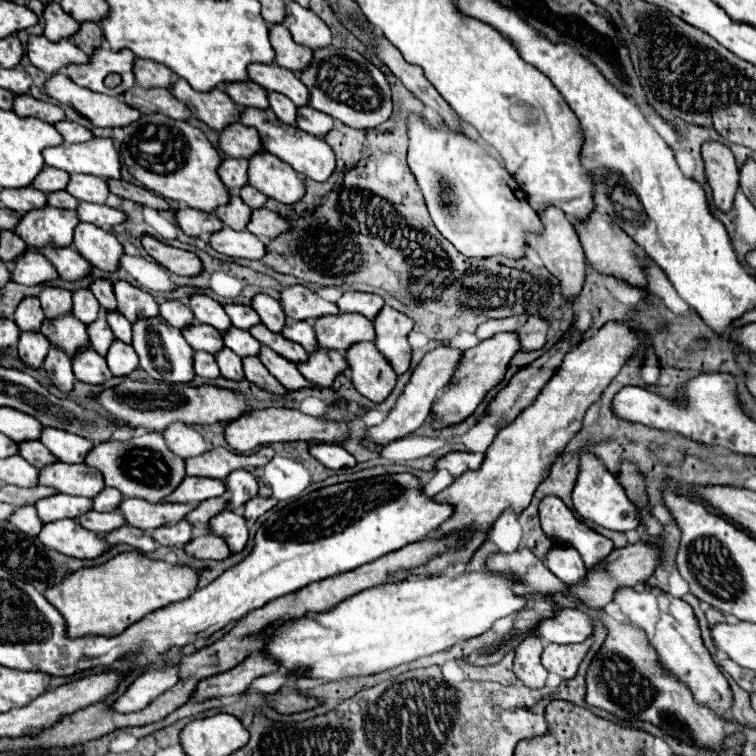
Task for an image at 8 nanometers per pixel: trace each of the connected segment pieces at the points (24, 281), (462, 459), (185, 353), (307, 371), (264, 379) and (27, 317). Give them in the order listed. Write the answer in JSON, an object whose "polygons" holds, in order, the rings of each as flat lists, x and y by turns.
{"polygons":[[[26,253,12,265,12,281,20,285,44,285,58,279,58,271,42,253]],[[448,453,436,461,434,469,446,469,452,477,460,477,466,469,478,469,482,459,482,453]],[[152,319,152,321,136,321,132,327,134,331,134,351,140,357,140,367,156,381,168,381,168,383,190,383,194,379,194,353,192,347,186,343,182,333,178,329,172,329,164,319]],[[316,349,316,353,308,355,308,365,298,365,298,371,312,383,320,387,332,387,334,379,348,369,344,353]],[[244,357,242,363,244,363,246,379,248,379,250,383,254,383,254,385,258,385,260,389,270,391,270,393,274,393,274,395,286,395,286,393,288,393,288,389,284,389,284,387,276,381,276,377,272,377,272,375,268,373,268,369,266,369,256,357]],[[26,297,14,313,14,323,20,327,20,331,40,331,44,323,40,301,36,297]]]}

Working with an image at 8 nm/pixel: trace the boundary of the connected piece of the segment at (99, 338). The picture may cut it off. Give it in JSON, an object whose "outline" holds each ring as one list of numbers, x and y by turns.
{"outline":[[104,313,92,325,88,325,88,335,90,335,92,349,96,353,100,353,102,357,106,357,106,353,108,353,112,341,114,341,114,333,112,333,112,329,110,329]]}

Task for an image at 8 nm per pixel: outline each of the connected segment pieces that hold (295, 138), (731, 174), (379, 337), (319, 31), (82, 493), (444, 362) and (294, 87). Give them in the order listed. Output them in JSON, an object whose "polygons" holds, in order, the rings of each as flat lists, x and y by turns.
{"polygons":[[[244,109,240,123,248,125,248,127,256,127,260,137,262,137,262,143,266,145,266,151,276,155,284,163,288,163,296,173,304,173,308,179,314,179,314,181,320,181,320,183,326,181,332,175,332,171,336,167,336,157,334,157,334,151,330,149,330,145,324,139,312,137,310,133,304,133,304,131,290,127,290,125,284,125,272,113,272,109,266,109,266,111]],[[706,141,702,145,702,157,708,183,714,191,714,203,722,211,730,211,738,189,738,167,732,151,720,141]],[[384,305,380,317,376,317,376,347,390,361,392,369,402,375,410,367,412,349,408,345,408,333,414,327,414,321,404,313]],[[286,1,284,25,298,45,310,47,312,51,328,47,332,43,332,33,328,25,310,9,300,9,300,5,296,5,294,1]],[[58,461,42,469,40,485,54,487,66,495,94,499,104,489,104,477,94,467,68,465]],[[444,345,428,351,424,355,424,359,418,363,418,367,414,369,410,381,406,383,402,395,398,397,398,401,394,405,394,409,388,413,388,417,378,427,370,427,368,429,368,437,374,443,386,445,390,441,396,441,396,439,402,439,402,437,408,437,410,433,414,433,428,419,430,409,432,409,432,403,436,401,436,397,442,393,442,389,452,379,452,373,454,373,460,357,462,357,460,351,456,351,452,347,444,347]],[[276,63,272,65,250,65,248,75,254,83,264,87,266,91,276,91,292,99,294,105,304,107,310,101,310,91,304,87,304,83,288,69,278,67]]]}

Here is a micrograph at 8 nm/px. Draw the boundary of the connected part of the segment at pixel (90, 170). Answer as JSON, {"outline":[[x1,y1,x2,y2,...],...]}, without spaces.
{"outline":[[94,137,92,141,44,149,46,165,72,173,94,175,100,179,120,179,120,155,112,139]]}

